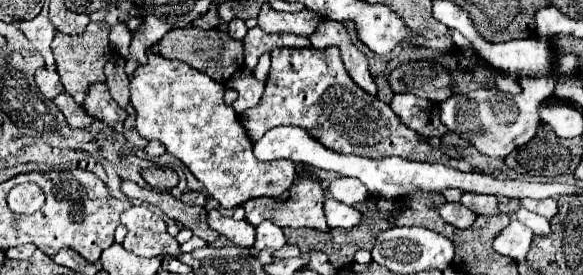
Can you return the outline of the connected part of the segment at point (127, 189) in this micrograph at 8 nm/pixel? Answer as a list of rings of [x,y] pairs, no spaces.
[[[124,179],[122,181],[120,191],[128,199],[140,199],[140,201],[148,201],[152,205],[158,205],[168,217],[176,219],[186,229],[190,229],[196,237],[202,237],[208,243],[214,243],[220,237],[216,231],[212,231],[208,227],[208,223],[206,223],[206,209],[204,207],[186,205],[180,199],[174,199],[170,193],[162,193],[162,191],[154,191],[154,189],[140,187],[140,185],[136,185],[130,179]]]

